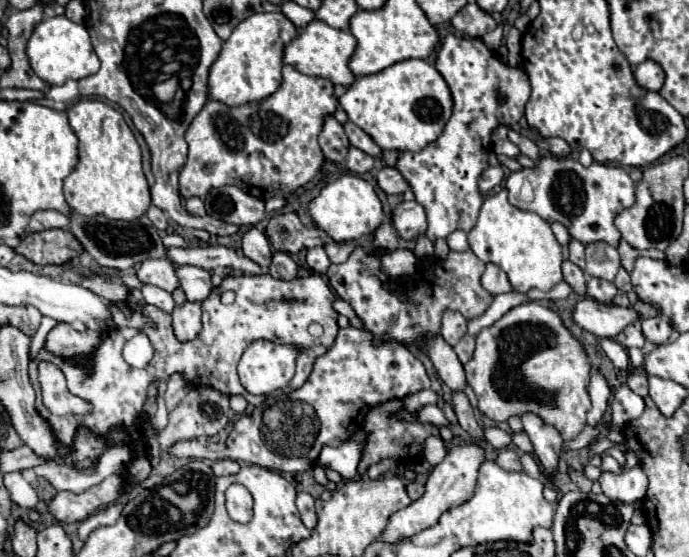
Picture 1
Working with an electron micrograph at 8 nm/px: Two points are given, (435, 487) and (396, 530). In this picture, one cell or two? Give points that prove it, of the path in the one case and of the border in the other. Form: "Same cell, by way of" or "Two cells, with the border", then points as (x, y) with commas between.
Same cell, by way of (422, 517)

